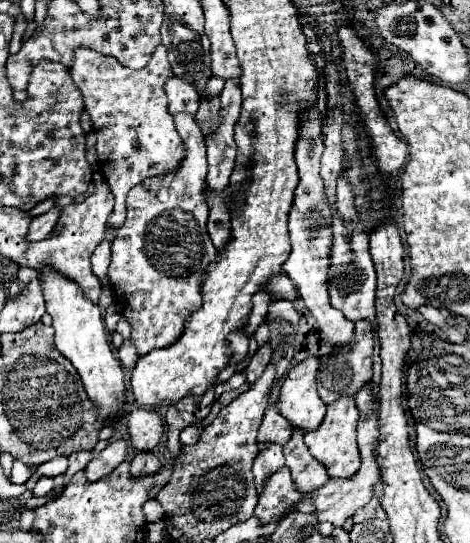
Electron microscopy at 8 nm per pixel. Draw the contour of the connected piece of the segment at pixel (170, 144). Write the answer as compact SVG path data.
M163 45L155 47L149 65L133 71L121 65L117 67L117 59L93 49L77 49L75 63L69 71L75 85L81 89L85 109L91 115L93 133L97 135L95 149L101 175L115 195L115 207L107 225L121 227L125 223L125 197L129 189L147 177L177 171L185 157L185 147L177 131L167 131L167 127L175 127L163 91L165 79L173 75L167 51Z

